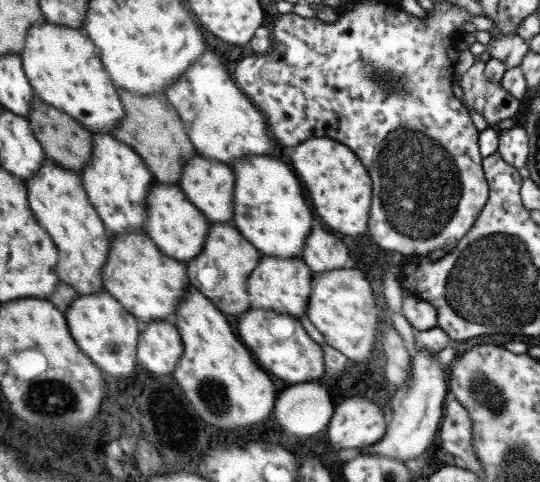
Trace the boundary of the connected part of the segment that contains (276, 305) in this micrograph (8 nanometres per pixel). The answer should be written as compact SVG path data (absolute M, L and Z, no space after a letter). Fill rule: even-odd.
M265 257L261 259L257 271L253 271L249 279L249 295L253 299L252 309L265 309L291 315L299 319L303 315L307 316L309 311L309 299L313 293L313 277L315 273L311 271L309 265L305 265L301 259L279 259L279 257Z

